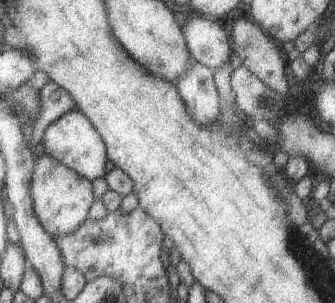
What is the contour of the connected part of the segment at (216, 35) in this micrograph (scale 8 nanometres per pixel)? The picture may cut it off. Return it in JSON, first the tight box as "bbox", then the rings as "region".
{"bbox":[181,17,235,71],"region":[[[192,17],[181,27],[189,55],[202,66],[212,71],[235,62],[230,48],[229,37],[223,23],[208,21],[202,17]]]}

